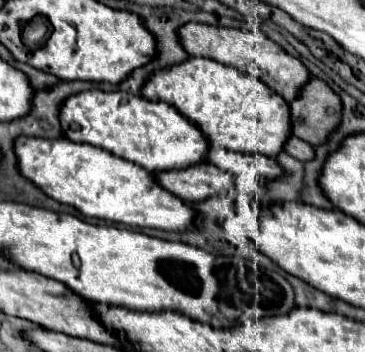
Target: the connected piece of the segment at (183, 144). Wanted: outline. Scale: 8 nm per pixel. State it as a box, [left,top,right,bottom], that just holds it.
[59,89,209,173]

